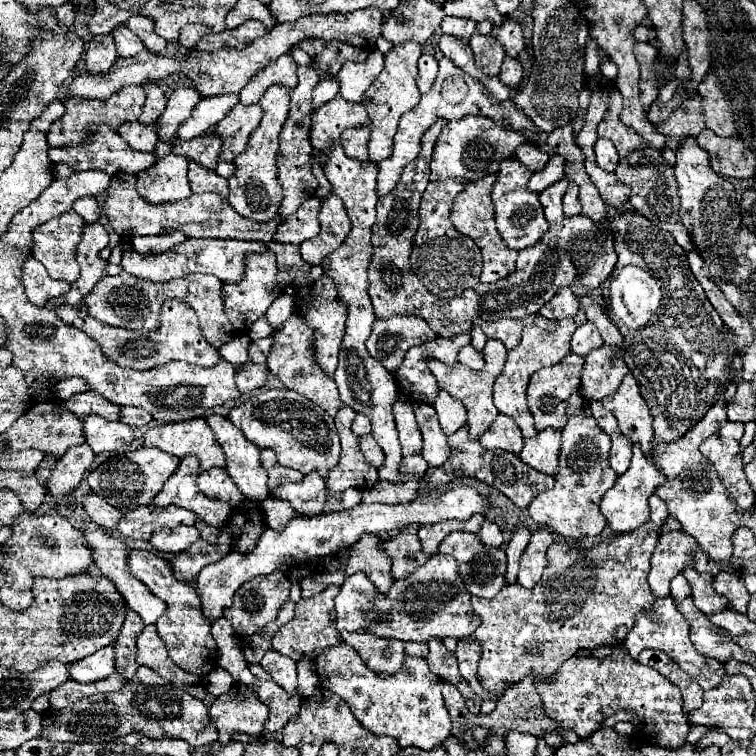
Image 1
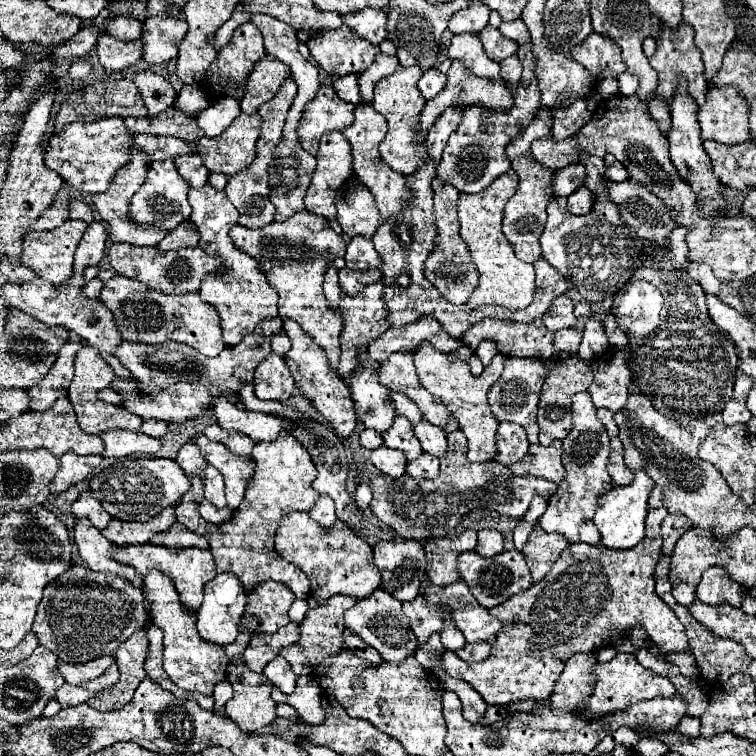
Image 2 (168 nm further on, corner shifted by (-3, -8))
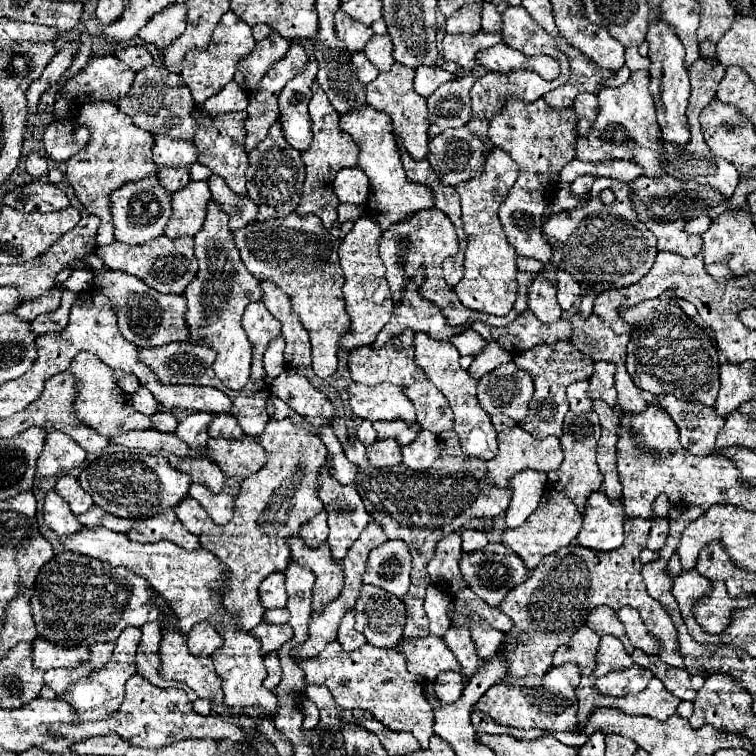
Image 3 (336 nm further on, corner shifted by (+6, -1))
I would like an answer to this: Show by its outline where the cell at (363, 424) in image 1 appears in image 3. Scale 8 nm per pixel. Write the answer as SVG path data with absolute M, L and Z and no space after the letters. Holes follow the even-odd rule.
M363 421L363 423L359 425L359 429L357 429L357 441L367 447L367 445L371 445L375 439L377 439L377 435L375 435L373 423L371 423L371 421Z

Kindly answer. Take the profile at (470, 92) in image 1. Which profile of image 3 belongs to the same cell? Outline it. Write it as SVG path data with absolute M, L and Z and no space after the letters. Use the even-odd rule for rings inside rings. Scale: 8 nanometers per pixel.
M477 33L477 35L445 35L443 39L443 57L457 63L457 67L475 69L477 67L477 51L489 49L501 41L495 33Z

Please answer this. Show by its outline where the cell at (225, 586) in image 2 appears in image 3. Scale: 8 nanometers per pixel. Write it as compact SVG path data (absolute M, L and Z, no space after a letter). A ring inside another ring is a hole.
M197 623L187 633L187 645L193 655L211 655L223 645L223 635L211 623Z

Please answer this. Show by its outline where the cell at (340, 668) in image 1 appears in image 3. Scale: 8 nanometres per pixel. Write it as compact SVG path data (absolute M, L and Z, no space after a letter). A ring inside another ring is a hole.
M333 641L323 649L323 653L319 653L319 657L301 661L299 667L305 673L305 685L329 687L333 699L343 709L365 709L387 729L413 733L421 749L427 749L435 725L431 717L431 705L423 693L427 681L407 671L407 661L399 651L379 649L367 643L361 649L347 653L337 641Z

